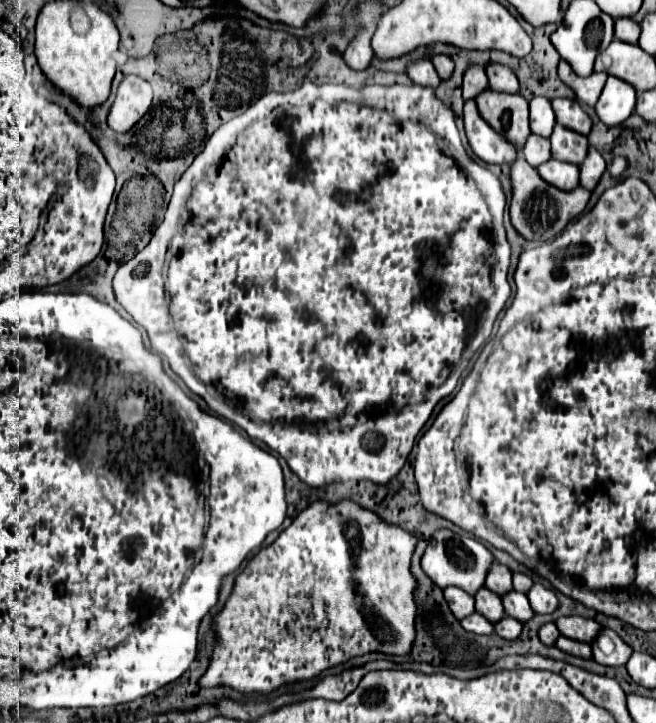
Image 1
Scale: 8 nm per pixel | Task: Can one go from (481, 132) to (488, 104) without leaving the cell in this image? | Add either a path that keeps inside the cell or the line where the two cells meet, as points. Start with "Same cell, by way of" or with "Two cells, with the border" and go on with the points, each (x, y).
Two cells, with the border (475, 100), (478, 112), (482, 115), (482, 118), (495, 131), (498, 131), (498, 134), (501, 134), (508, 142), (513, 143), (519, 151)

